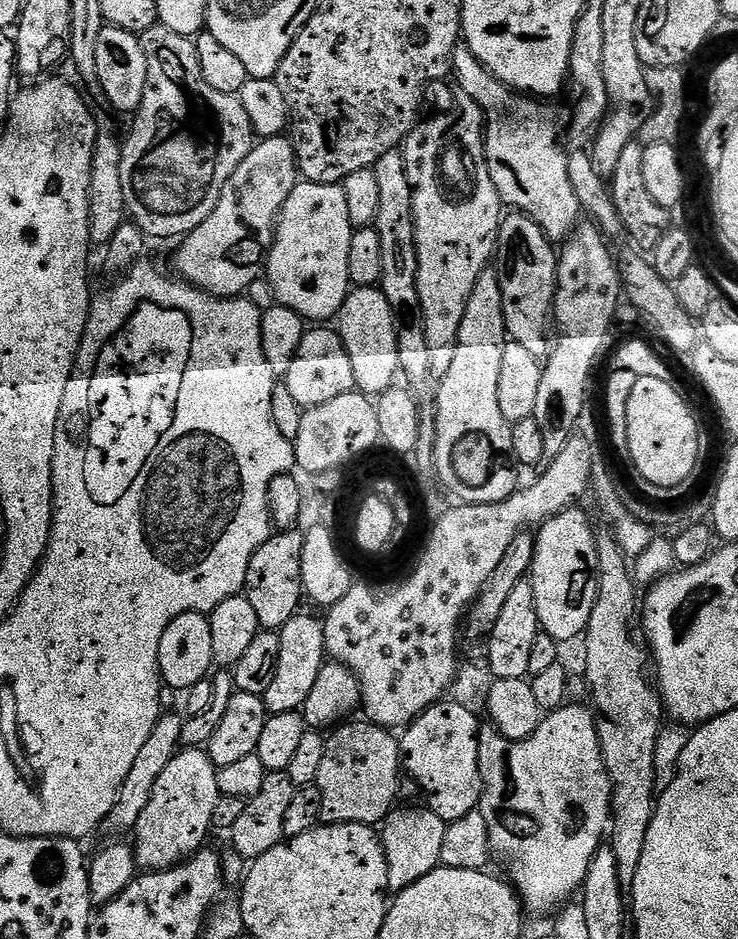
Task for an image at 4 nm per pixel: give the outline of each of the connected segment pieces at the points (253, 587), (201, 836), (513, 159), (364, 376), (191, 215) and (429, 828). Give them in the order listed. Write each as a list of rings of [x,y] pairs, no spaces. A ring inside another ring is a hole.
[[[293,526],[277,531],[265,544],[258,546],[254,558],[250,558],[243,595],[247,596],[250,606],[254,606],[261,629],[279,630],[301,611],[300,599],[303,601],[306,596],[302,582],[304,532],[298,529]]]
[[[184,748],[162,770],[154,794],[142,818],[138,818],[134,829],[134,851],[136,862],[141,869],[161,872],[167,868],[177,868],[186,860],[191,860],[205,847],[208,832],[213,831],[214,806],[218,806],[218,769],[204,748]]]
[[[458,46],[452,55],[451,79],[456,79],[458,87],[464,91],[463,95],[484,112],[484,157],[488,163],[490,178],[494,178],[494,186],[498,190],[501,201],[511,209],[519,211],[533,219],[545,231],[552,242],[562,242],[575,231],[579,224],[582,209],[574,189],[570,184],[567,170],[569,153],[560,145],[560,128],[556,125],[556,112],[551,103],[540,98],[533,98],[527,94],[515,92],[507,88],[498,77],[466,46]]]
[[[376,286],[371,288],[353,287],[344,299],[343,306],[340,307],[338,323],[340,323],[338,325],[340,341],[346,346],[346,354],[350,354],[350,366],[354,366],[356,388],[369,397],[379,397],[380,393],[393,387],[401,375],[398,362],[398,334],[394,330],[394,314],[390,310],[390,302],[386,302],[386,294],[382,294],[379,287]]]
[[[157,26],[139,33],[141,48],[148,63],[148,77],[140,107],[134,112],[136,121],[122,144],[122,194],[127,215],[135,222],[145,237],[157,236],[168,240],[171,236],[183,238],[206,222],[218,206],[220,195],[234,170],[250,154],[254,143],[252,123],[242,110],[239,99],[230,94],[218,94],[202,78],[198,66],[198,50],[189,37],[174,34],[174,30]]]
[[[398,808],[384,821],[382,839],[387,856],[388,885],[397,892],[439,867],[442,843],[445,838],[447,821],[434,814],[431,808]],[[385,827],[385,828],[384,828]]]

